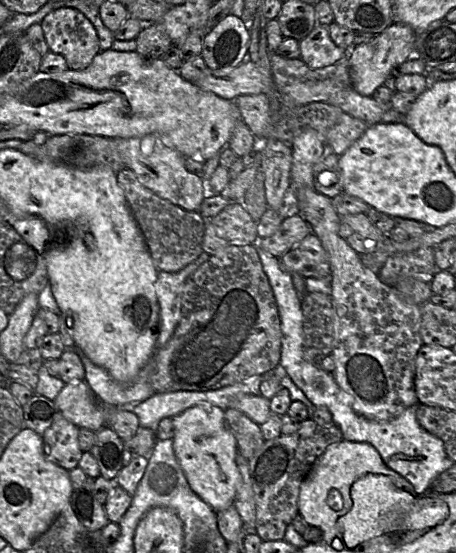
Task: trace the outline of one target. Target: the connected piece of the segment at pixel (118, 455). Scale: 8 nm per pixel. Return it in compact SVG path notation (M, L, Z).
M104 426L98 431L95 432L95 443L91 448L91 454L97 460L97 463L100 468L100 473L102 477L115 480L120 473L121 469L124 467L123 465L123 451L124 445L123 440L116 434L116 432L110 426Z

